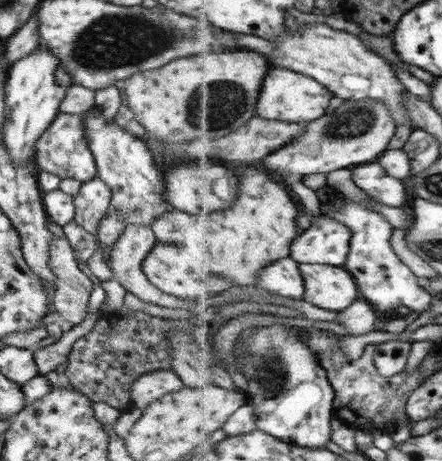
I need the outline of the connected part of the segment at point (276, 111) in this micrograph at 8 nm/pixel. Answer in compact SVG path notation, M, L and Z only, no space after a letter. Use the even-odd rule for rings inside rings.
M271 67L258 100L259 116L290 123L309 123L325 115L325 110L331 106L331 99L335 96L323 83L306 74L288 68Z

